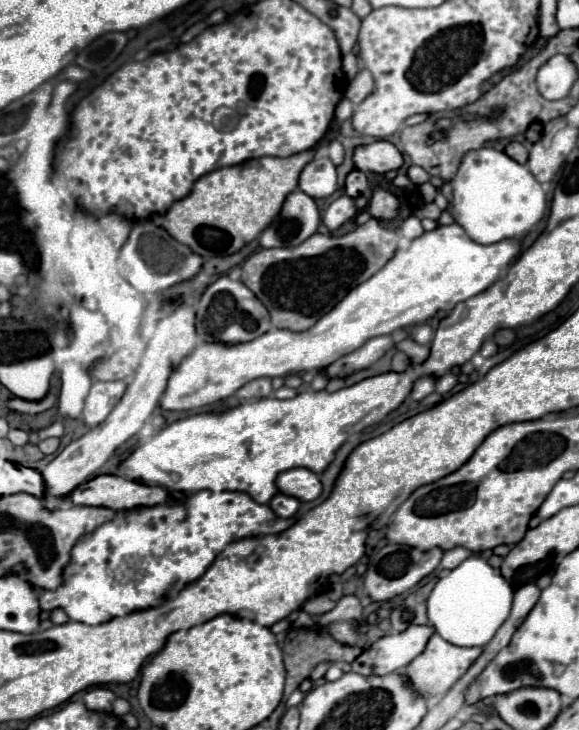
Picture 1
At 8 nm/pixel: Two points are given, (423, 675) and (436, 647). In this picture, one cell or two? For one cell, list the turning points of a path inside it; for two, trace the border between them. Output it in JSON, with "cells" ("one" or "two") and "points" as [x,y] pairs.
{"cells":"one","points":[[428,676]]}

